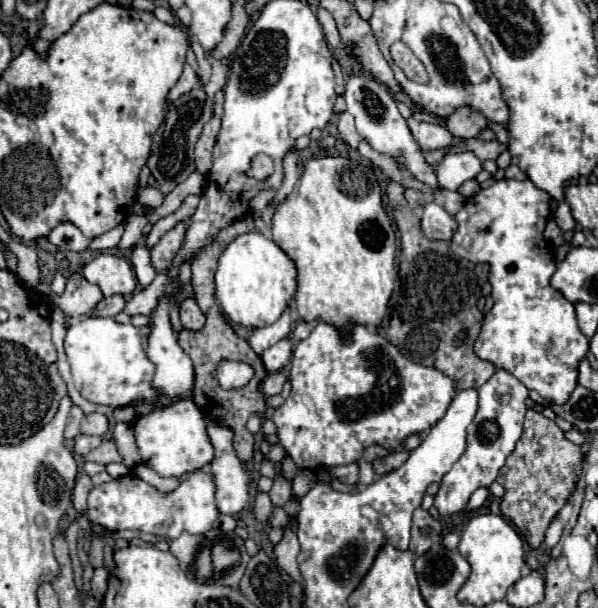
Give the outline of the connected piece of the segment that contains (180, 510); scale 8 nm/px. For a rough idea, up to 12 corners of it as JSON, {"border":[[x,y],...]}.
{"border":[[195,471],[173,493],[135,475],[91,489],[87,517],[109,531],[201,535],[219,517]]}

